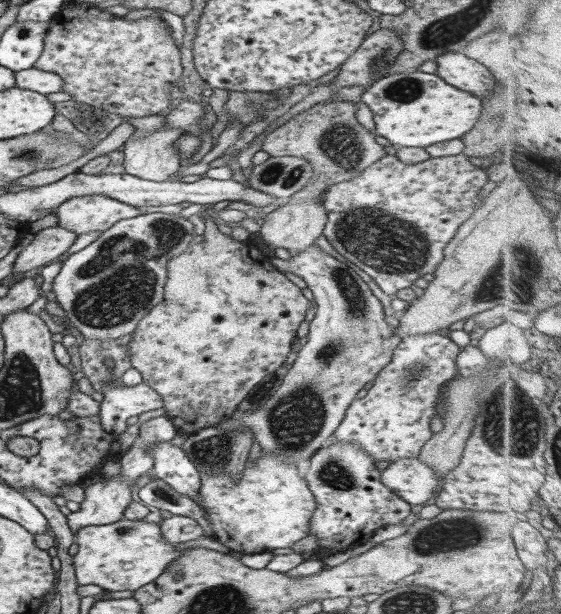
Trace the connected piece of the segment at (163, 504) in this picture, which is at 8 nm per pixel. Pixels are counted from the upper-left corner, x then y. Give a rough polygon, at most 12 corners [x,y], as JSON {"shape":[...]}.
{"shape":[[149,477],[137,495],[172,515],[192,516],[201,536],[214,538],[197,502],[163,479]]}

